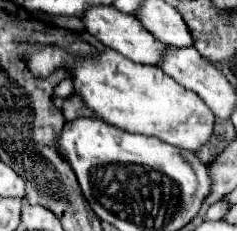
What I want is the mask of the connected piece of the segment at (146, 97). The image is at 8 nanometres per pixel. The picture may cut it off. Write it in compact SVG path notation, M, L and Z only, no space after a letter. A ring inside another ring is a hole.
M29 45L27 49L29 69L33 69L35 77L49 77L51 71L67 67L71 71L75 93L81 93L95 115L109 125L115 125L129 133L153 135L169 145L187 151L199 151L213 135L215 115L211 113L211 109L197 93L185 89L167 73L163 73L161 67L137 65L111 49L105 49L103 53L99 53L99 57L87 59L75 59L53 45L47 45L45 49Z

